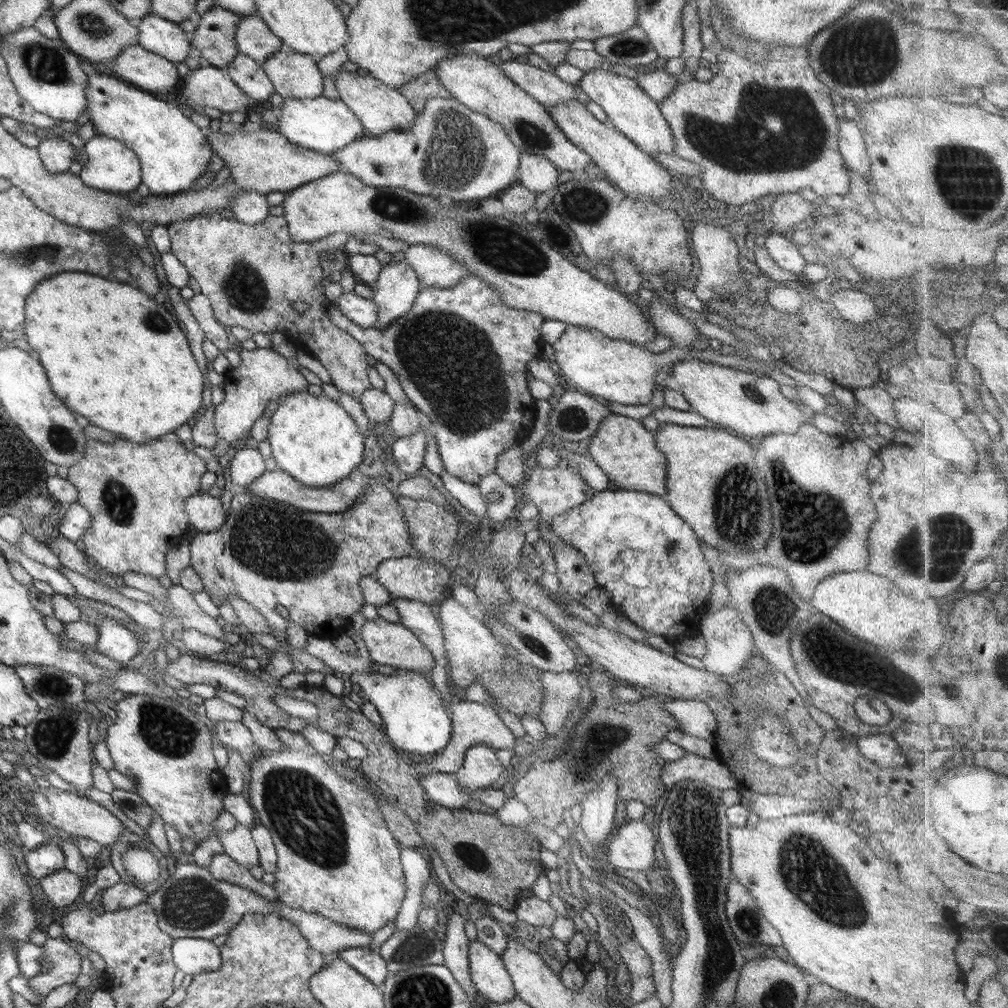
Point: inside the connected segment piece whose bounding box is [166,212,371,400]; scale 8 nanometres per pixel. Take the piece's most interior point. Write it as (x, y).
(252, 275)

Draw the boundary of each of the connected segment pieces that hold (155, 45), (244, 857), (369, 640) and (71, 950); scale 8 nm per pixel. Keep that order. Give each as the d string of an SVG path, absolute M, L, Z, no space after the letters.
M150 13L136 22L136 28L140 32L138 45L142 48L170 62L185 62L192 46L190 36L178 25Z
M240 823L232 832L218 832L216 834L224 852L247 869L250 866L258 865L258 847L253 839L251 829L242 826Z
M380 617L374 620L366 620L365 624L359 630L364 640L366 649L370 653L370 659L378 664L388 664L394 668L404 670L414 670L416 672L428 673L433 669L434 657L428 648L426 648L420 639L408 630L402 623L392 623Z
M48 937L42 947L45 951L44 972L29 980L29 988L46 996L54 988L76 983L81 974L81 955L74 947L65 938Z

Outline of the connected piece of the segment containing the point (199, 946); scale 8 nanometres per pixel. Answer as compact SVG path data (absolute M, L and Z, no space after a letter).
M200 938L176 939L172 955L177 969L186 975L196 975L219 970L222 965L220 950L211 940Z

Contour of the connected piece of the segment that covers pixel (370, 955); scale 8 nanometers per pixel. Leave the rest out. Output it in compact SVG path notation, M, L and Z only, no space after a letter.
M368 947L340 950L337 958L340 961L344 960L346 964L377 987L382 988L389 976L382 956L378 951L369 950Z

